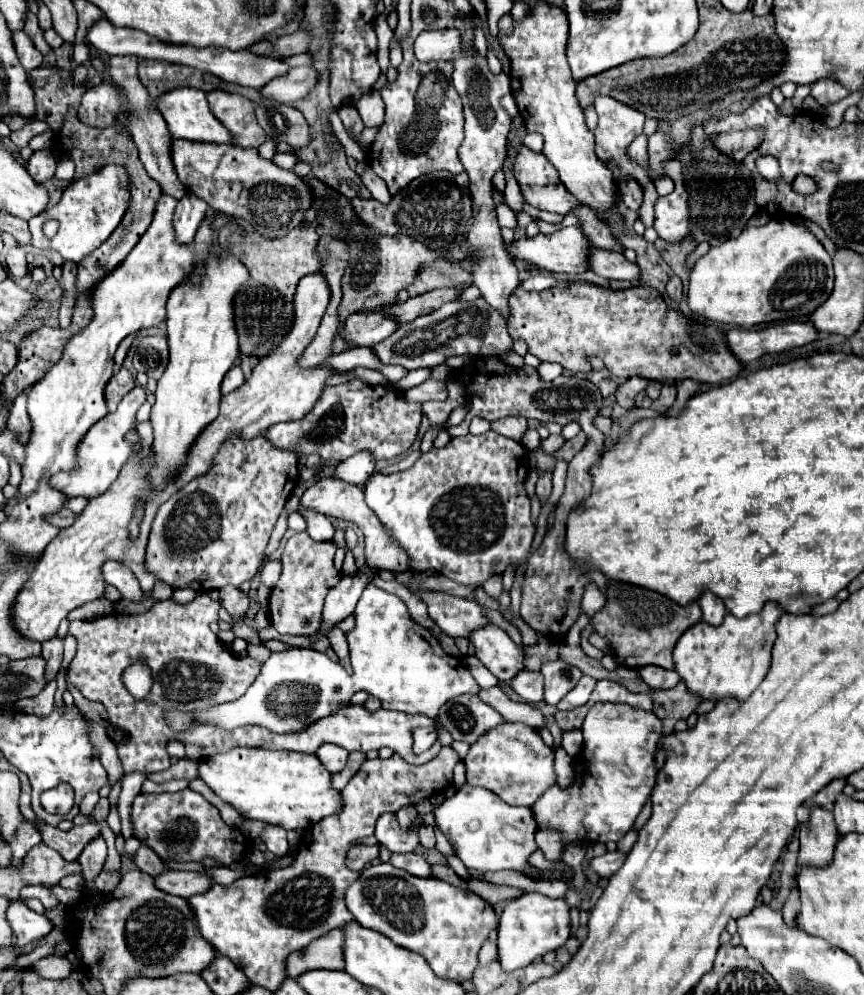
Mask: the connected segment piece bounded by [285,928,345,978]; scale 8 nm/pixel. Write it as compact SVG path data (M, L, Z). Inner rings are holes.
M339 928L313 940L305 950L297 950L285 962L285 970L291 978L297 978L309 970L343 970L343 934Z

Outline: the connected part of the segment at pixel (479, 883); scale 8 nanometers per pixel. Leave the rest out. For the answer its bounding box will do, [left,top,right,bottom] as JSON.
[463,878,523,904]

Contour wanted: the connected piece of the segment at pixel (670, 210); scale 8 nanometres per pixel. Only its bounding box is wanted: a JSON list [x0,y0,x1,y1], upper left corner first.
[655,160,689,242]

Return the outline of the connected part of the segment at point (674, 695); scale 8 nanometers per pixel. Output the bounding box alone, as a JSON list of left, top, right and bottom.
[649,682,701,734]

